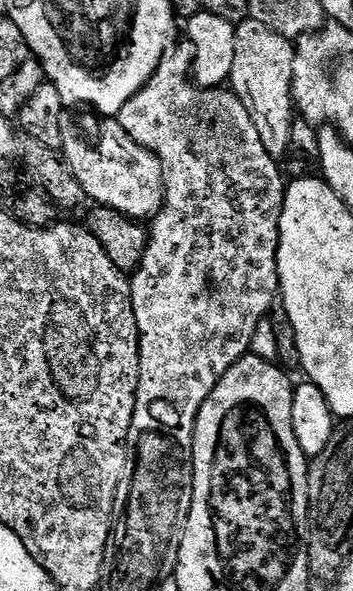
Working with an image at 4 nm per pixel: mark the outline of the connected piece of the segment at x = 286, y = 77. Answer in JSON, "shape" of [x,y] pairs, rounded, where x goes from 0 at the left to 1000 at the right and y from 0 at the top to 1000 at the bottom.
{"shape":[[[694,32],[663,49],[669,96],[646,135],[666,161],[680,164],[691,184],[714,198],[714,212],[737,223],[737,239],[771,267],[796,271],[819,264],[827,218],[839,200],[833,178],[833,83],[836,74],[793,56],[759,49],[722,32]]]}

